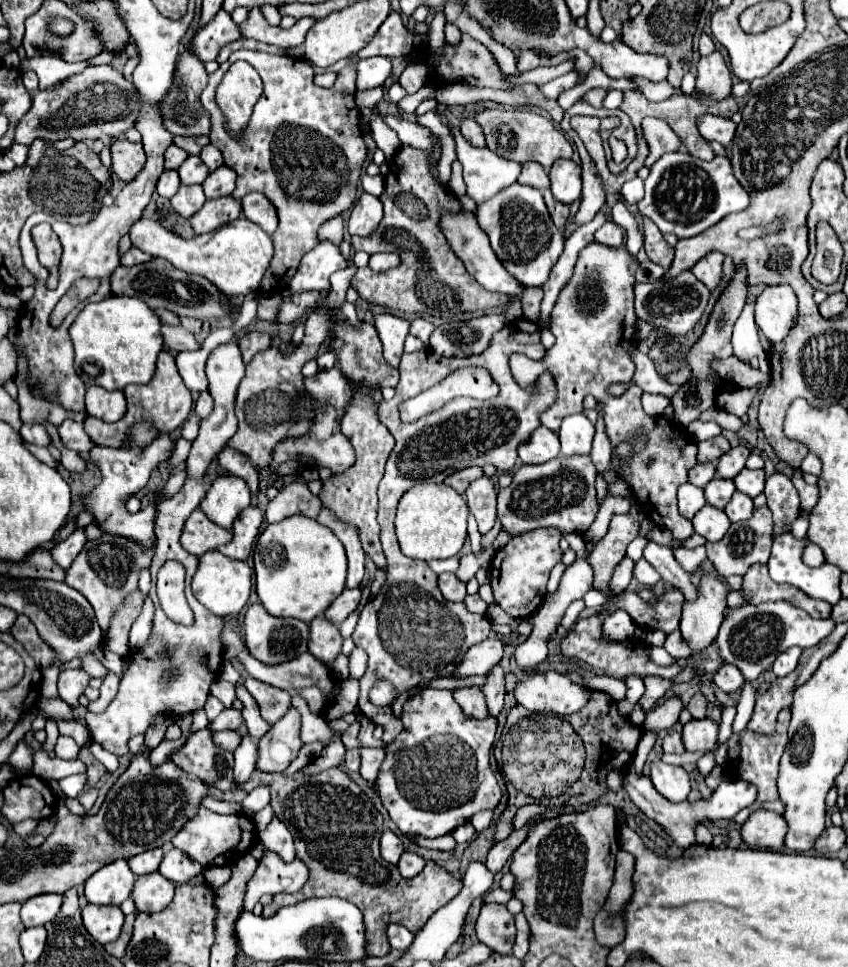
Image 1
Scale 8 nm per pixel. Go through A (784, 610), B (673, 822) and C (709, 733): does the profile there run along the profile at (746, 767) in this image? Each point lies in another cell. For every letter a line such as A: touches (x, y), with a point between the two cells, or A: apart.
A: touches (738, 747)
B: touches (749, 783)
C: apart

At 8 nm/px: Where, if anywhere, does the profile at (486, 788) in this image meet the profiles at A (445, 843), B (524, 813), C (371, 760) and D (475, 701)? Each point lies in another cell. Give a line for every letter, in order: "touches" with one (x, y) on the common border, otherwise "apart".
A: touches (432, 838)
B: apart
C: touches (380, 767)
D: touches (463, 712)

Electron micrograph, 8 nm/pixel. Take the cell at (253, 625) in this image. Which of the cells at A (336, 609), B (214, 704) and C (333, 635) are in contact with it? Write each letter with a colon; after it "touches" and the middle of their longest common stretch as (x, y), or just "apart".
A: apart
B: apart
C: touches (308, 637)

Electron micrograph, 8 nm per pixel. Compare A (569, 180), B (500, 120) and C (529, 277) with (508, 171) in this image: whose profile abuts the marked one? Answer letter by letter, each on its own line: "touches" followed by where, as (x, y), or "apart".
A: apart
B: touches (503, 157)
C: touches (497, 193)

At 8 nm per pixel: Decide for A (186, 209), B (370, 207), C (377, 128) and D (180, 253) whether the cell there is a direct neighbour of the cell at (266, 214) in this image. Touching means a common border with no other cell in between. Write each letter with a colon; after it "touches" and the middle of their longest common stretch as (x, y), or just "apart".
A: apart
B: apart
C: apart
D: touches (257, 224)

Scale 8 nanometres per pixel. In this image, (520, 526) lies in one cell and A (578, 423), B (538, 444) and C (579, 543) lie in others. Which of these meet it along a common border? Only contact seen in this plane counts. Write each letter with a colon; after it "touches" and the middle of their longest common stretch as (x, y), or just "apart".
A: touches (575, 454)
B: touches (540, 463)
C: touches (575, 533)

